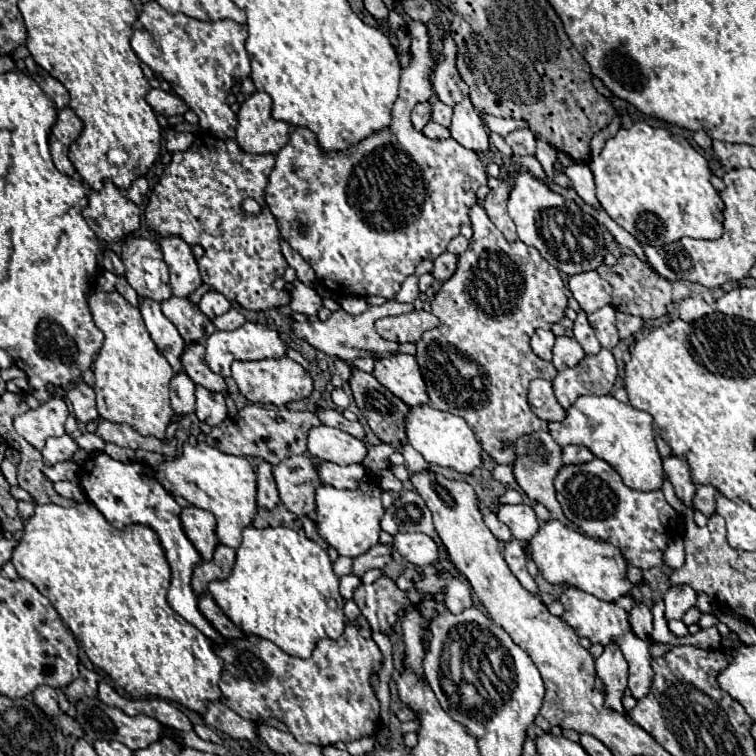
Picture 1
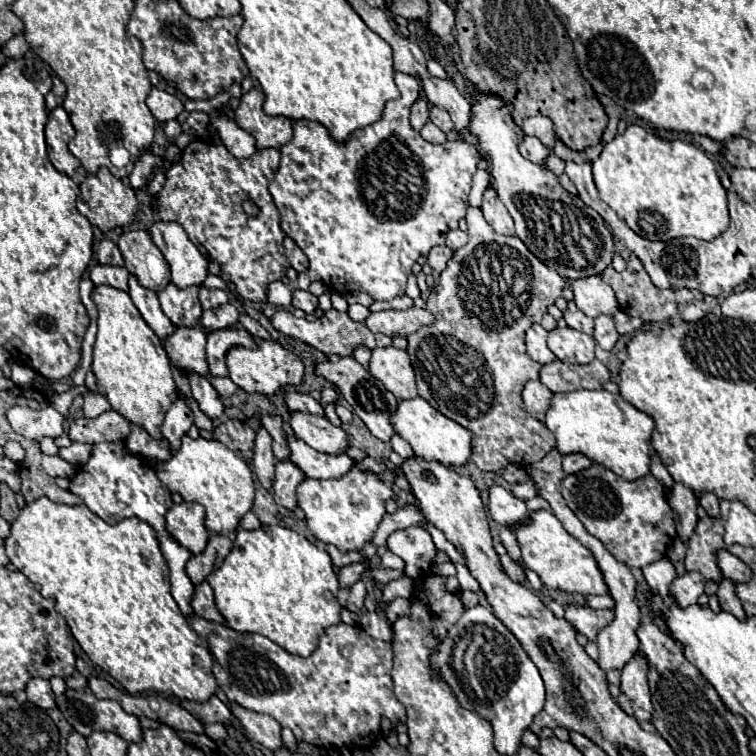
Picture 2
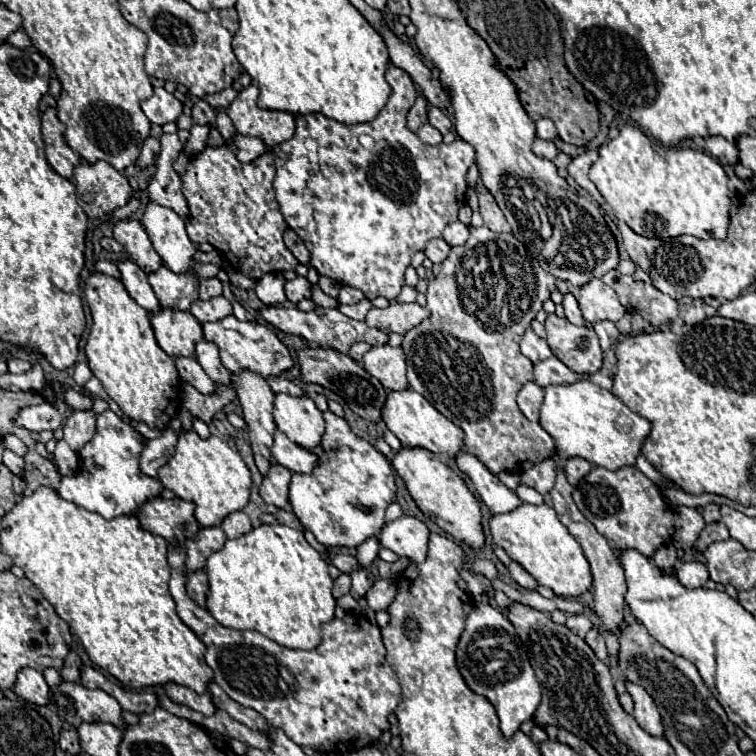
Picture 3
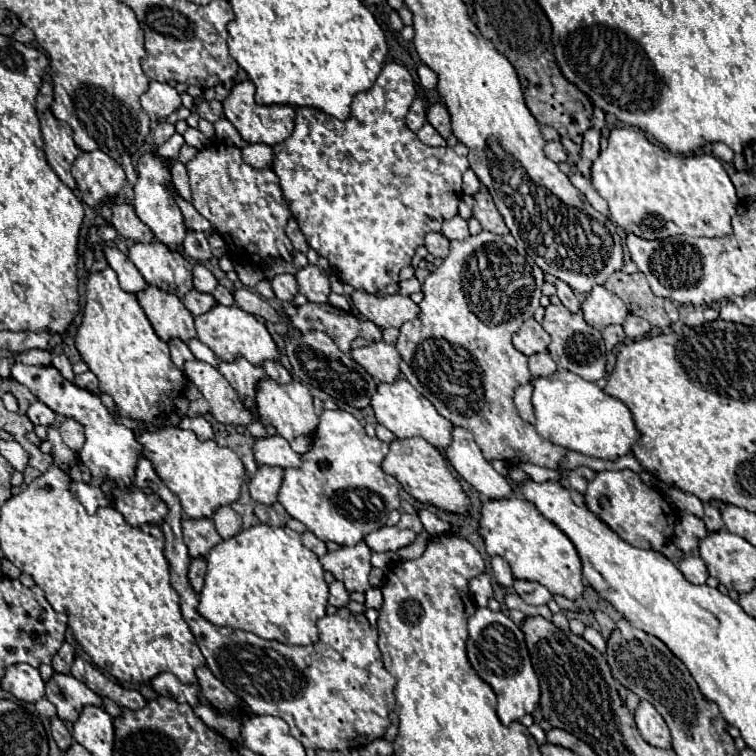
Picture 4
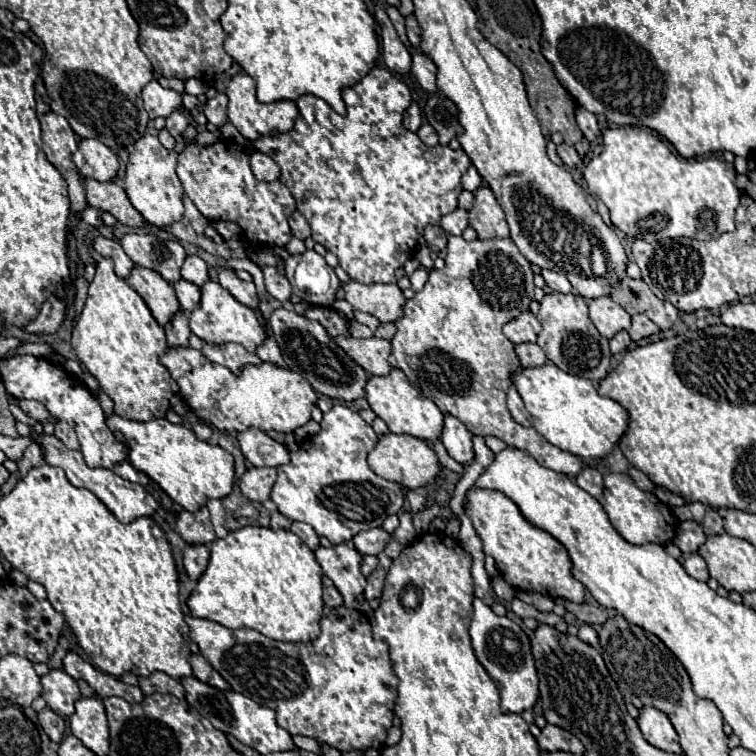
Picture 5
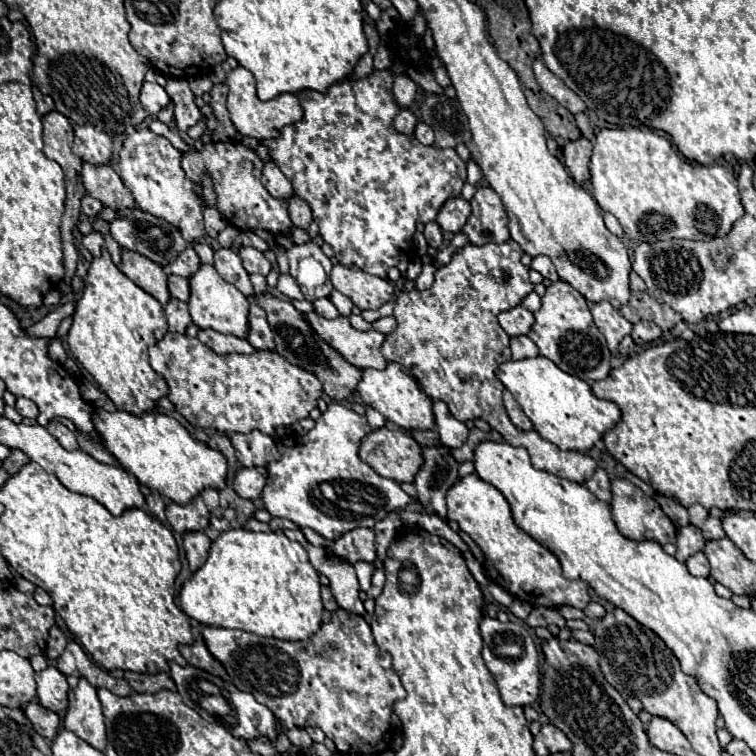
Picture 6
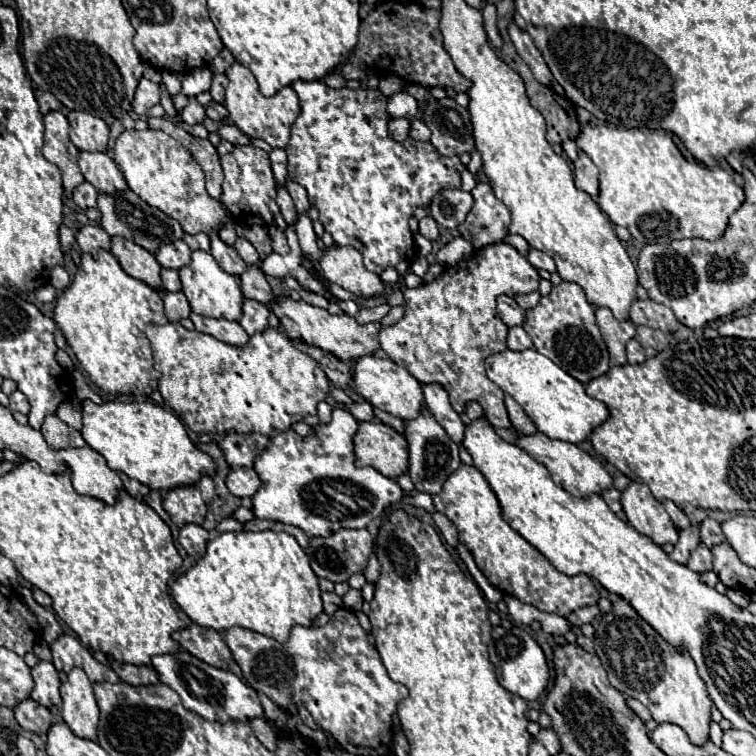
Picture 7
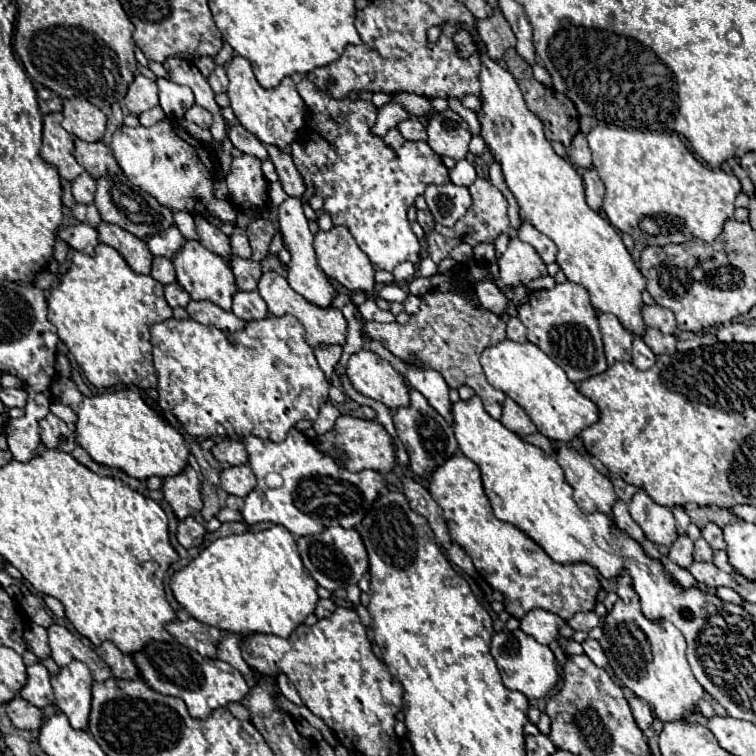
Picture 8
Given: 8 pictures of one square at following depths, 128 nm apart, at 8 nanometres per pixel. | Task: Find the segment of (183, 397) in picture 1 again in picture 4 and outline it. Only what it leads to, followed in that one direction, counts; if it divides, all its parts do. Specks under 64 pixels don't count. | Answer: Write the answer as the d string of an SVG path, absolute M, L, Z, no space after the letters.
M148 458L138 460L134 484L142 490L150 488L168 506L168 514L160 528L166 536L166 558L170 562L172 582L182 598L182 616L186 618L186 624L190 626L190 632L194 634L212 674L222 680L228 690L234 690L234 694L246 702L254 714L274 714L286 720L290 734L304 748L362 748L382 738L390 726L388 716L396 704L396 678L388 674L382 664L378 632L366 616L348 608L338 608L336 614L317 621L318 629L322 629L322 638L312 646L290 646L276 640L264 640L252 632L246 632L246 640L234 640L236 634L232 628L216 626L196 612L198 594L188 582L190 556L182 542L182 506L178 496L162 484Z

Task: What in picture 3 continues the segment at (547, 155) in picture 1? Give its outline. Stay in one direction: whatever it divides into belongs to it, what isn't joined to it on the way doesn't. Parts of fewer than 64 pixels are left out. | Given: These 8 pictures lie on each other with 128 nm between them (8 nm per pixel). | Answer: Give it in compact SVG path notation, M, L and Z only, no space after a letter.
M542 118L542 120L536 122L536 134L542 140L556 140L558 138L558 132L556 132L554 122L550 122L548 118Z

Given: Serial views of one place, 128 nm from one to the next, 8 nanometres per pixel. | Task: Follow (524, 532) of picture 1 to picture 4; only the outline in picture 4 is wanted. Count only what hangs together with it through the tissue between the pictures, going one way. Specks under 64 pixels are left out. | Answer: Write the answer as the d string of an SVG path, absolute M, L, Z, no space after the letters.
M454 426L452 442L444 450L444 456L454 466L454 470L466 482L470 482L482 496L486 496L486 498L508 498L508 496L512 496L510 484L482 456L470 430Z

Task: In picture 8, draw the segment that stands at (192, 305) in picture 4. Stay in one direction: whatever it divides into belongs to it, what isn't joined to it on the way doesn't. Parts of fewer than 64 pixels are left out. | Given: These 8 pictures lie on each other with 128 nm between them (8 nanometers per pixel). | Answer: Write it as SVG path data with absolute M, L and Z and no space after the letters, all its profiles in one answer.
M154 256L150 276L152 276L154 280L158 280L160 284L170 284L170 282L174 282L174 280L176 280L176 272L174 272L172 260L162 258L162 256Z

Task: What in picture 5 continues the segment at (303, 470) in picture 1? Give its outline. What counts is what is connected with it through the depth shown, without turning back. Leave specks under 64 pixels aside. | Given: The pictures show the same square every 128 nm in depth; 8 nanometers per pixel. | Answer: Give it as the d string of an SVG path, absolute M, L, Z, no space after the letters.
M248 468L246 474L238 480L242 494L252 502L264 502L270 498L274 486L276 468Z

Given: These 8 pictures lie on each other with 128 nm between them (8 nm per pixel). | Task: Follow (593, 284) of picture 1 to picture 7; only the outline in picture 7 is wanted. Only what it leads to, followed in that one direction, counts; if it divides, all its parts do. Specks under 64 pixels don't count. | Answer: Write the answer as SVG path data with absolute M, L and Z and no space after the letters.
M596 308L596 320L610 352L610 366L626 364L626 344L636 336L634 324L616 320L608 308Z

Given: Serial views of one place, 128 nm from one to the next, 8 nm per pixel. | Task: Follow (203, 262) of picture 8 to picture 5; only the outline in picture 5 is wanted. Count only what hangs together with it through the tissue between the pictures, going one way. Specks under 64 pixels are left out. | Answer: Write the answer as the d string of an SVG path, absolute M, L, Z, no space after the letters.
M208 280L206 284L202 284L200 292L202 292L200 304L190 314L190 330L204 342L210 342L210 344L238 342L248 352L256 352L258 342L262 342L262 338L264 338L264 330L262 330L262 324L258 322L258 318L254 318L254 310L240 304L226 288L222 288L214 280Z

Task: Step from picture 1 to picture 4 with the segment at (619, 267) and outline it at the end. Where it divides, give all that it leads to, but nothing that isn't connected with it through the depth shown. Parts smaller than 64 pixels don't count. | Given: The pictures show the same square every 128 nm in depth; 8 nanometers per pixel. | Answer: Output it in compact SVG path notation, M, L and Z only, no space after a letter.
M622 270L614 272L604 286L626 304L630 314L646 318L652 326L660 330L670 328L670 324L678 320L676 304L672 304L666 298L654 296L646 278L642 278L642 272L636 274L624 274Z

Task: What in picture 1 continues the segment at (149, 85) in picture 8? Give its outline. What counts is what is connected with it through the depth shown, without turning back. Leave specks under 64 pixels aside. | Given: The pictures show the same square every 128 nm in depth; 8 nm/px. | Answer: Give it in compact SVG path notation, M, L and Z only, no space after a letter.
M150 90L150 94L146 96L146 102L152 106L152 110L156 114L162 116L174 116L174 114L184 114L188 110L186 102L174 94L168 94L164 90Z

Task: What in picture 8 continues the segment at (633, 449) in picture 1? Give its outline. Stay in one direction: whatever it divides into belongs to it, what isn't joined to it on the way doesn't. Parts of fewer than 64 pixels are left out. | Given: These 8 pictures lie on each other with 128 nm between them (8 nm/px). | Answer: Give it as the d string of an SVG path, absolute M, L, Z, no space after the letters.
M502 340L480 354L480 364L488 382L522 406L536 428L550 440L568 442L598 420L596 404L582 396L566 378L566 372L532 342L520 344L514 340Z

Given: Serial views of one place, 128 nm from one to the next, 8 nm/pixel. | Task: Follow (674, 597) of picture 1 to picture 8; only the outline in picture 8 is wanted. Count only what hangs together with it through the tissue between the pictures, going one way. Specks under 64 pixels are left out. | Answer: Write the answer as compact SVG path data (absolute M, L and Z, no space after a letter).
M698 538L698 540L694 542L694 546L696 546L694 558L696 558L698 562L712 562L712 548L708 546L708 542L706 542L704 538Z

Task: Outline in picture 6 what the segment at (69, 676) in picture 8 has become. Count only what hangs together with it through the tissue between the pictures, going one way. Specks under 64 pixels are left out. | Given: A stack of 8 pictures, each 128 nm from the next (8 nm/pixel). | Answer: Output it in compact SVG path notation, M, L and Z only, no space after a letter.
M80 678L76 688L68 692L68 710L64 718L64 728L74 732L78 738L90 746L104 750L106 748L106 728L102 716L102 704L98 700L96 688Z

